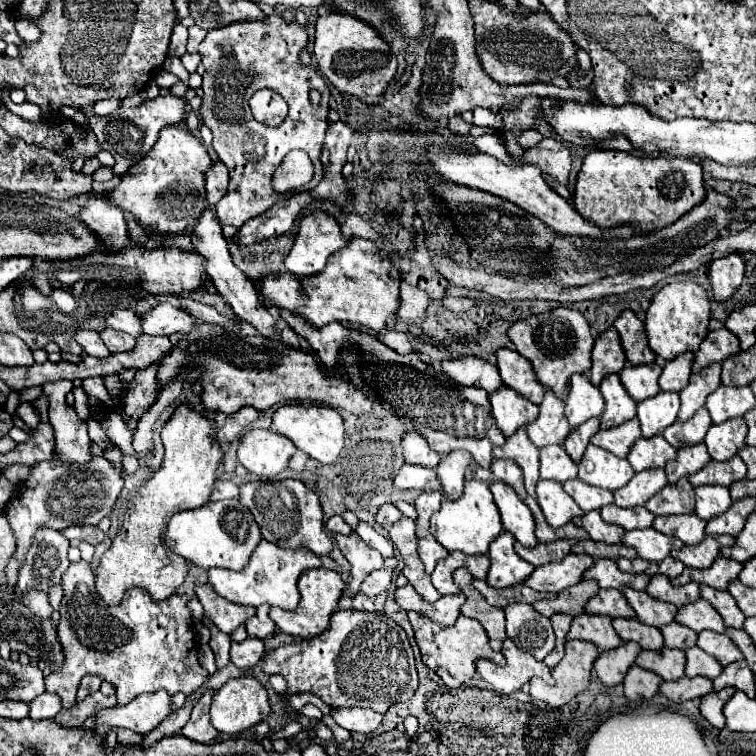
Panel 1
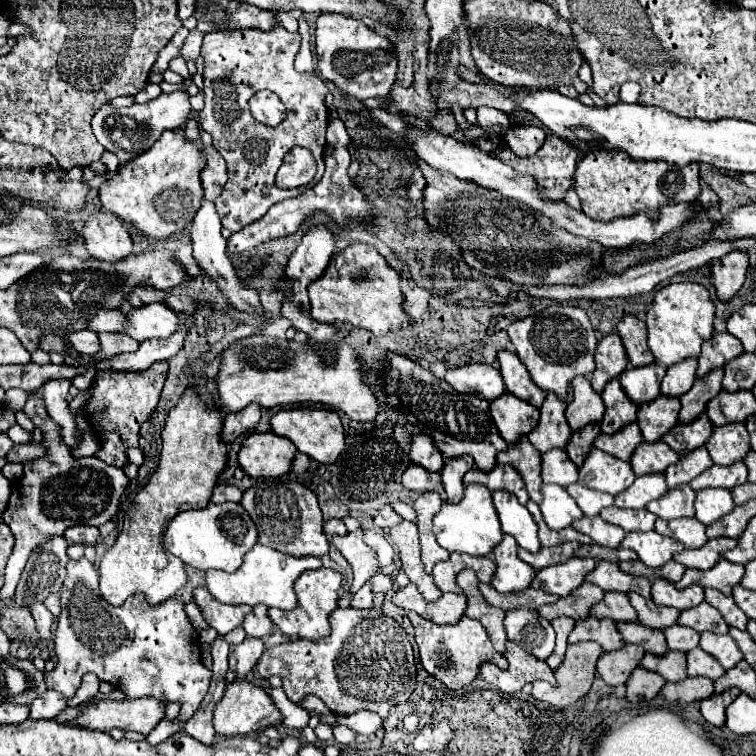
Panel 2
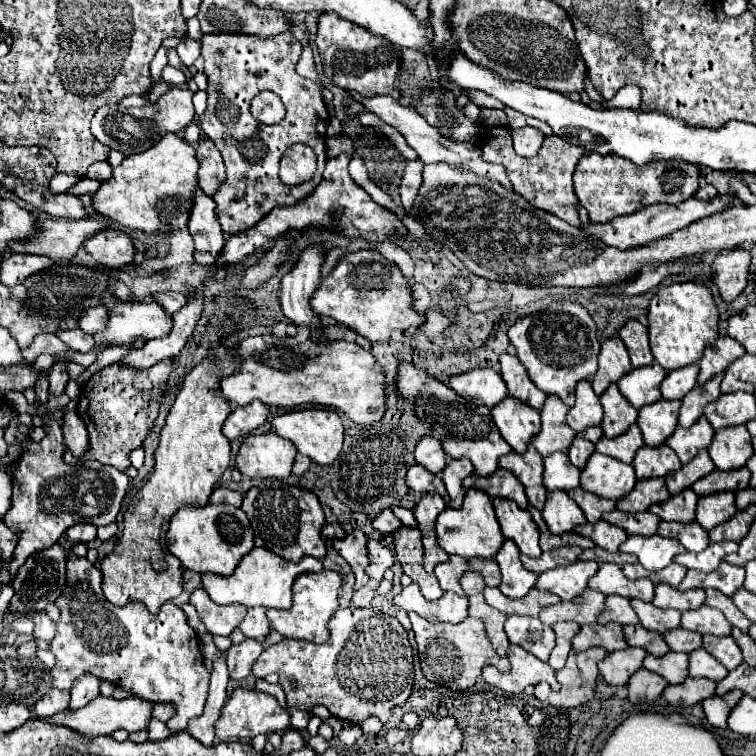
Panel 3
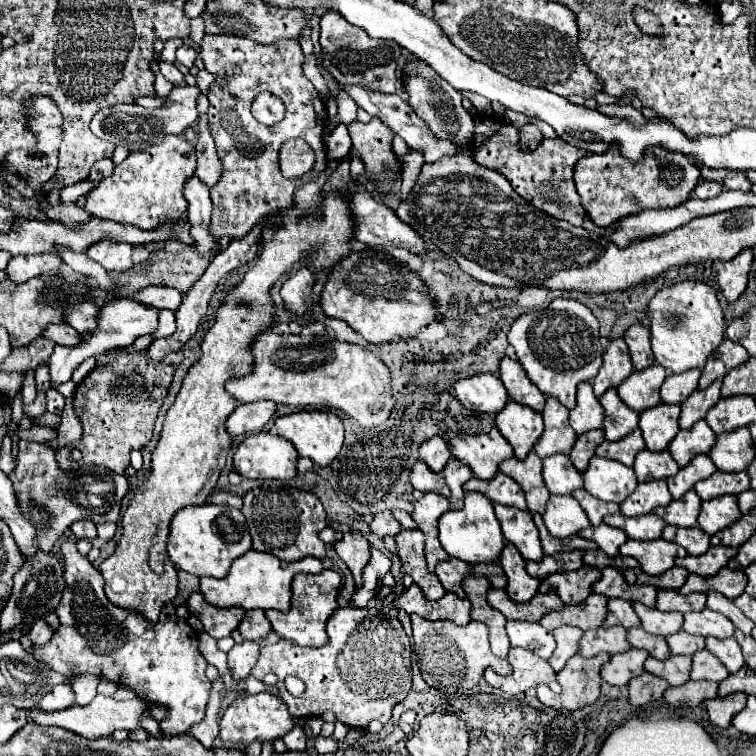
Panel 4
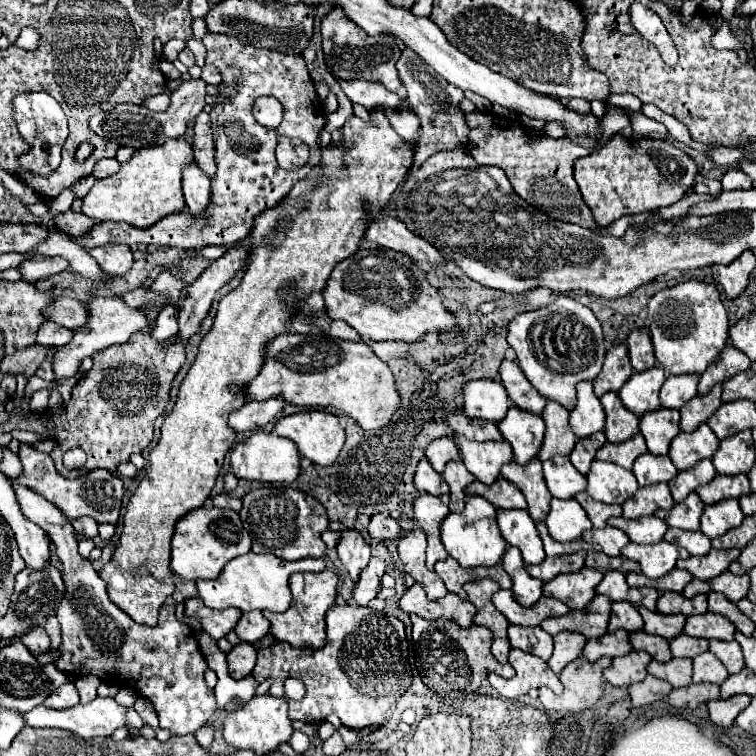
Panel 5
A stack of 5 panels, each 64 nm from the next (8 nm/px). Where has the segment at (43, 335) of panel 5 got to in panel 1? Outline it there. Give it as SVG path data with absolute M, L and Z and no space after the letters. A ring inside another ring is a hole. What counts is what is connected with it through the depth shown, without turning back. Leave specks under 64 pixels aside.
M80 330L74 340L82 346L82 350L88 354L88 356L96 356L96 358L108 358L108 348L104 346L102 338L98 336L98 332L92 332L92 330Z

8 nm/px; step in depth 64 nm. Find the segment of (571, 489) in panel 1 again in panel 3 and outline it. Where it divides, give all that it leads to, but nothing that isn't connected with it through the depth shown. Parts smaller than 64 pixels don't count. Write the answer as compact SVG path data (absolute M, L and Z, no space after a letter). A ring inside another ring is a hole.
M582 488L570 490L570 498L574 498L578 502L578 506L582 508L582 512L586 514L588 522L598 522L604 512L612 512L616 508L614 500L598 498L596 494L590 494L590 492L582 490Z

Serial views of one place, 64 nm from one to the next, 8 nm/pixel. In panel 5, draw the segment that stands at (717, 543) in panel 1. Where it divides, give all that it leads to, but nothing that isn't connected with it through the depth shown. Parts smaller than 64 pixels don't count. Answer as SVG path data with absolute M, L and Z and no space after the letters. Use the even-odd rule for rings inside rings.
M710 550L708 556L702 558L688 558L688 560L678 560L676 568L688 570L694 578L698 580L712 580L720 576L722 572L728 570L728 566L740 556L738 550Z

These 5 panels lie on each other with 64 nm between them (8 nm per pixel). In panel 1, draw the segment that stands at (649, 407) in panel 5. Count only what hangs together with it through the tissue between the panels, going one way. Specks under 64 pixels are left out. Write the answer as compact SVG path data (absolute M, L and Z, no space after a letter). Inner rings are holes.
M654 362L654 364L642 364L642 366L628 364L618 376L626 392L632 396L632 400L642 402L660 392L660 386L658 386L660 374L662 374L662 368Z

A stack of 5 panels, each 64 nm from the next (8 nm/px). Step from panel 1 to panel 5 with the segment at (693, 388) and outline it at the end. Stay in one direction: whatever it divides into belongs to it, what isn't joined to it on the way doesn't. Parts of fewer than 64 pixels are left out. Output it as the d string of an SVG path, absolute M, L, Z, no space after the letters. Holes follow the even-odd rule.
M714 386L714 390L710 390L710 394L698 396L698 398L694 398L694 402L688 402L686 406L682 406L682 410L680 410L682 432L694 432L700 424L704 424L720 408L720 404L722 404L720 396L722 396L722 386Z

